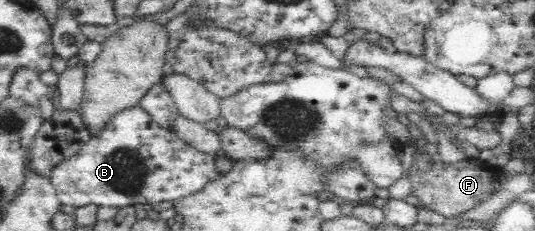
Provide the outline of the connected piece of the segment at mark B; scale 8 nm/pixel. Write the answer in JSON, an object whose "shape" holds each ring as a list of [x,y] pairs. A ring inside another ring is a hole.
{"shape":[[[140,106],[124,109],[113,116],[105,129],[91,137],[78,155],[59,162],[50,173],[50,183],[56,190],[57,198],[63,205],[75,208],[95,205],[99,207],[121,208],[128,206],[151,206],[161,202],[173,202],[189,194],[198,193],[203,187],[217,182],[223,177],[215,167],[216,157],[190,147],[171,131],[153,121]]]}

